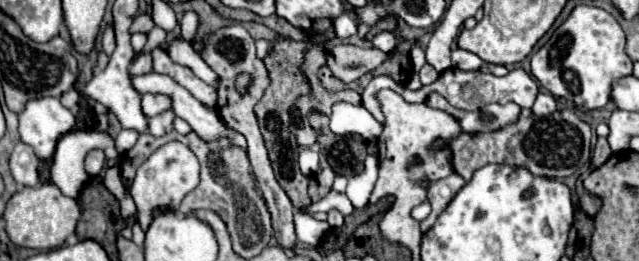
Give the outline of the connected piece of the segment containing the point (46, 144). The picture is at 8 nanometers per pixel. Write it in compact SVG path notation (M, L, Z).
M54 96L28 100L18 120L22 142L32 146L40 160L50 160L54 156L60 136L68 134L76 122L74 114Z

